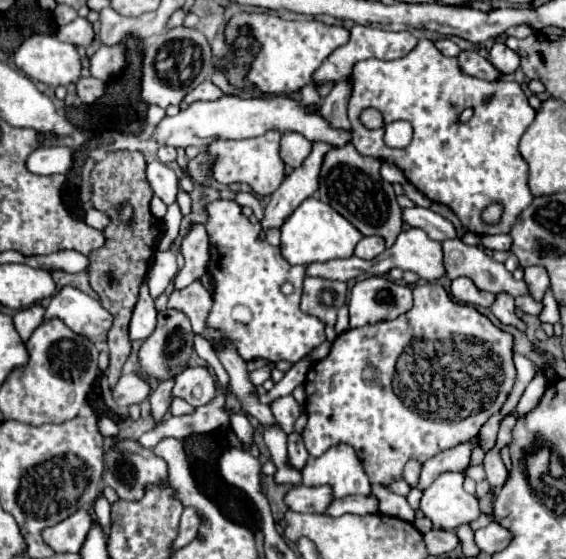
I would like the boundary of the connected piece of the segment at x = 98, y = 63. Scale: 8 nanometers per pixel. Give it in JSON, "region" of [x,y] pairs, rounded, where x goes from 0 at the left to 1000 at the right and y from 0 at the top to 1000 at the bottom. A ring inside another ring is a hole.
{"region":[[[205,77],[201,84],[180,81],[159,102],[159,131],[170,141],[191,145],[198,134],[205,134],[208,127],[216,127],[219,113],[223,113],[223,102],[219,102],[219,84],[212,77]]]}

